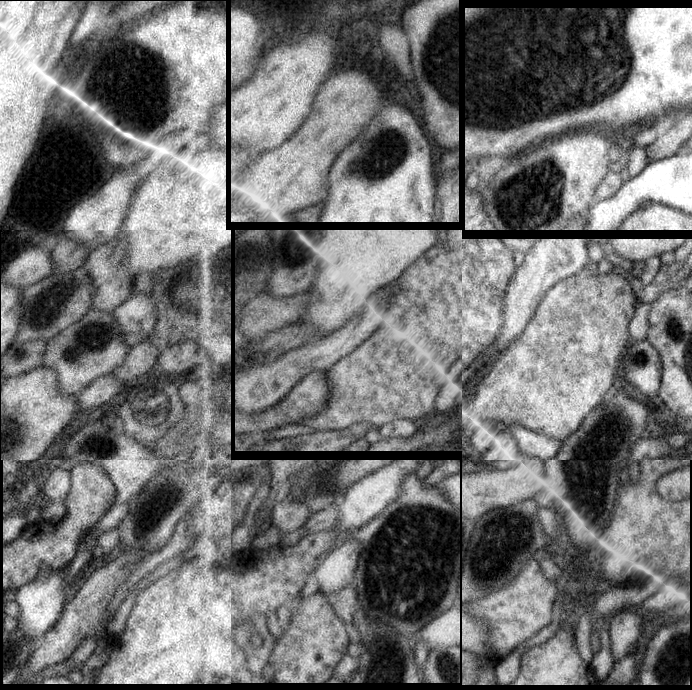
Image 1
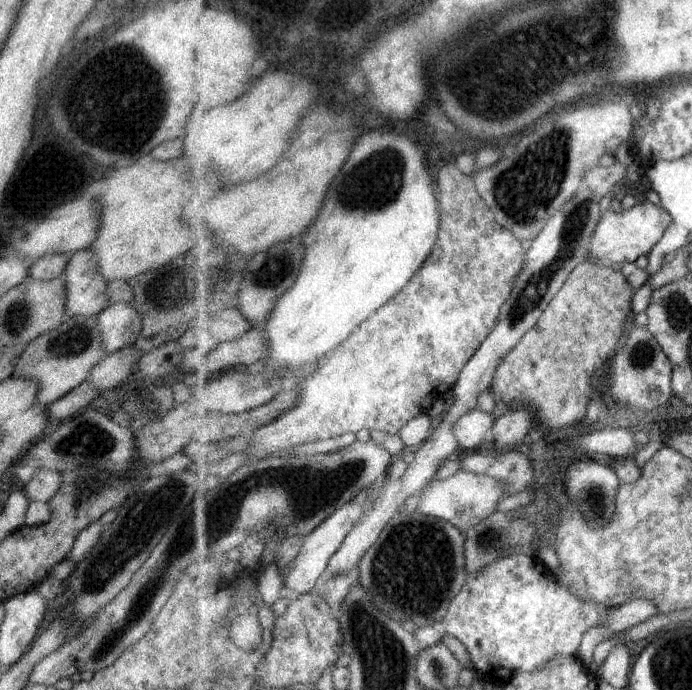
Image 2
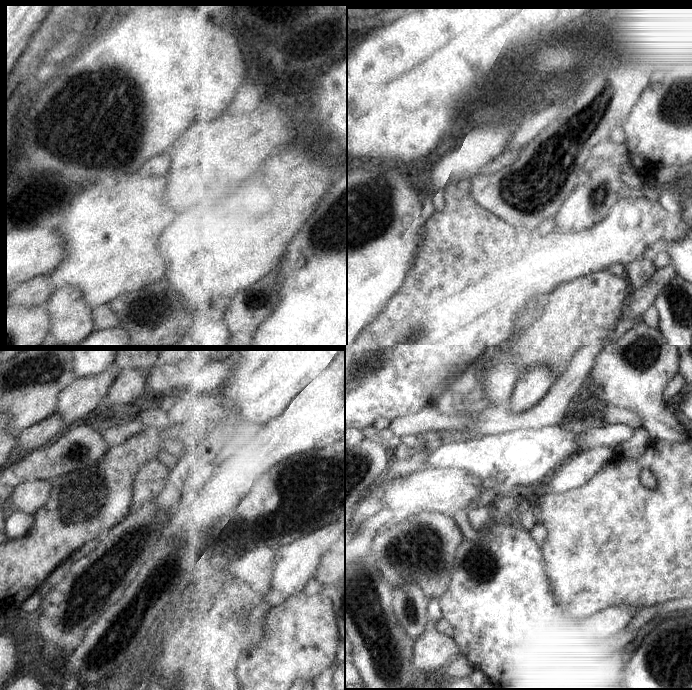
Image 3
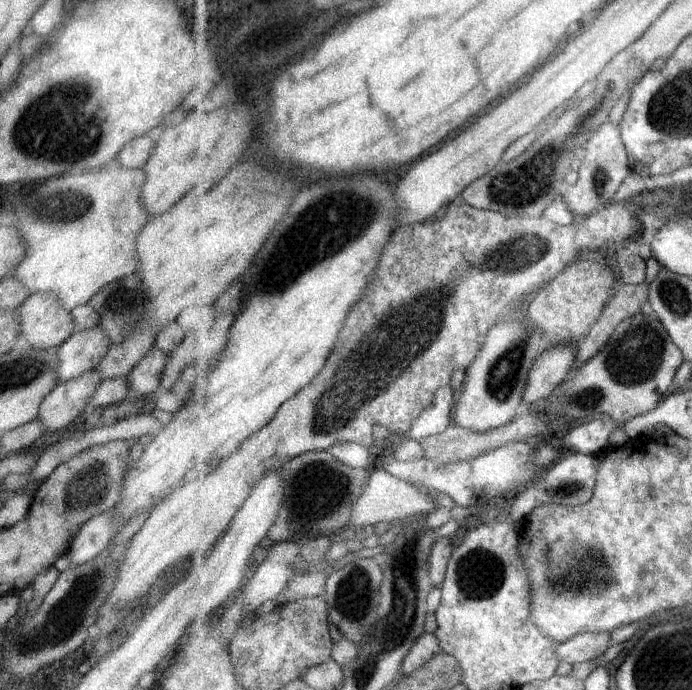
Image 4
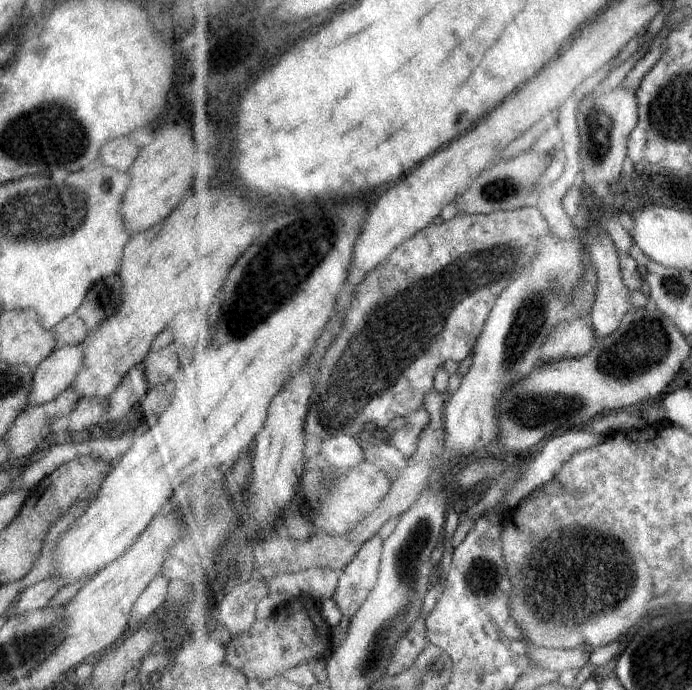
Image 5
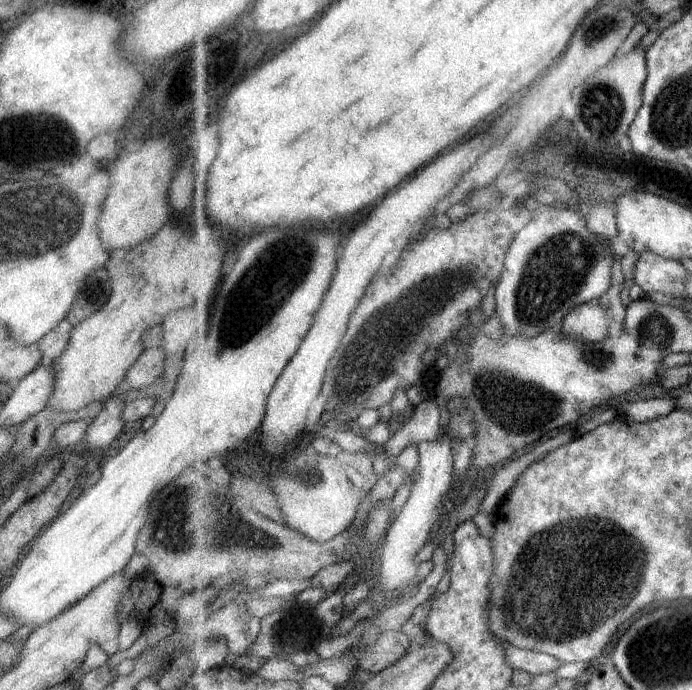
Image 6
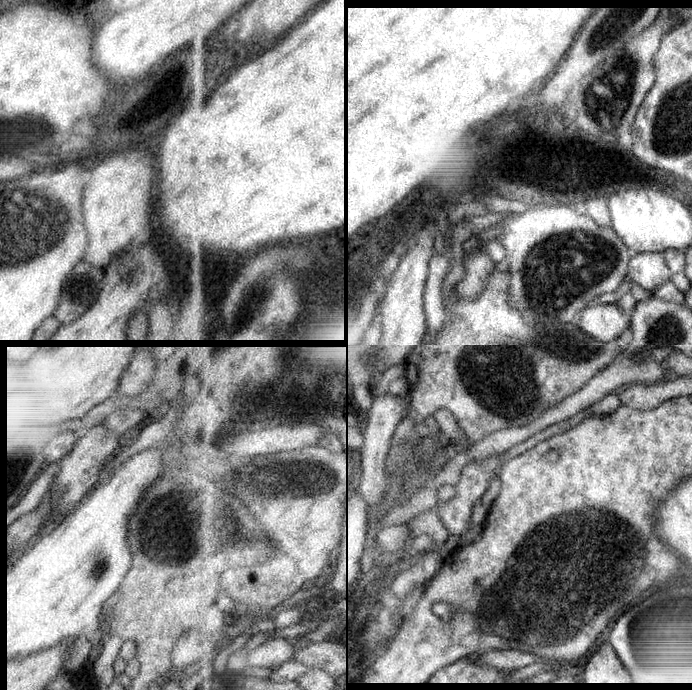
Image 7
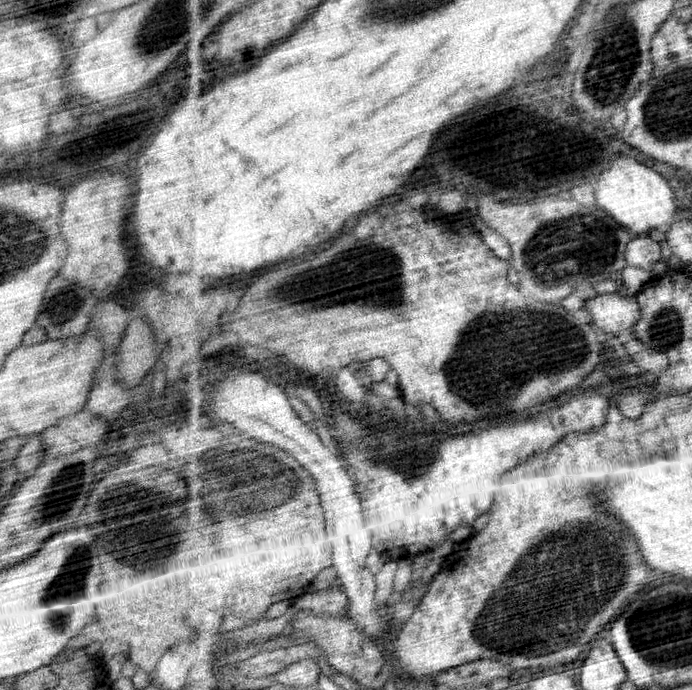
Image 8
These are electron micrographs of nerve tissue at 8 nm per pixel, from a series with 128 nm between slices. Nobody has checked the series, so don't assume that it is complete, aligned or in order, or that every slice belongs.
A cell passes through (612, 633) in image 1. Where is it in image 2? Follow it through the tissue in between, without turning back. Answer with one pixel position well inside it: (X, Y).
(617, 668)

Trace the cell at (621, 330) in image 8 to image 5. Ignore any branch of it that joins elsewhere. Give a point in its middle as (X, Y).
(574, 337)

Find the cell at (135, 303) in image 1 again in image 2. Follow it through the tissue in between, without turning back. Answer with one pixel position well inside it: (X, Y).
(120, 325)

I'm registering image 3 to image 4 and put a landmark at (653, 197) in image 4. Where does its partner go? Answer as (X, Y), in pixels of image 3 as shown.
(658, 199)

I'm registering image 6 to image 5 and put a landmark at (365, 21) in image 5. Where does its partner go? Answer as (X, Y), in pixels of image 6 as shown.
(365, 21)

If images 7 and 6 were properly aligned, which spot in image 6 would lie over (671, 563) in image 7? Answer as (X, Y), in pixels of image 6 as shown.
(669, 571)

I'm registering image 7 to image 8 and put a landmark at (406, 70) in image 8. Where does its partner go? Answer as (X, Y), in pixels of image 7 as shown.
(413, 77)

